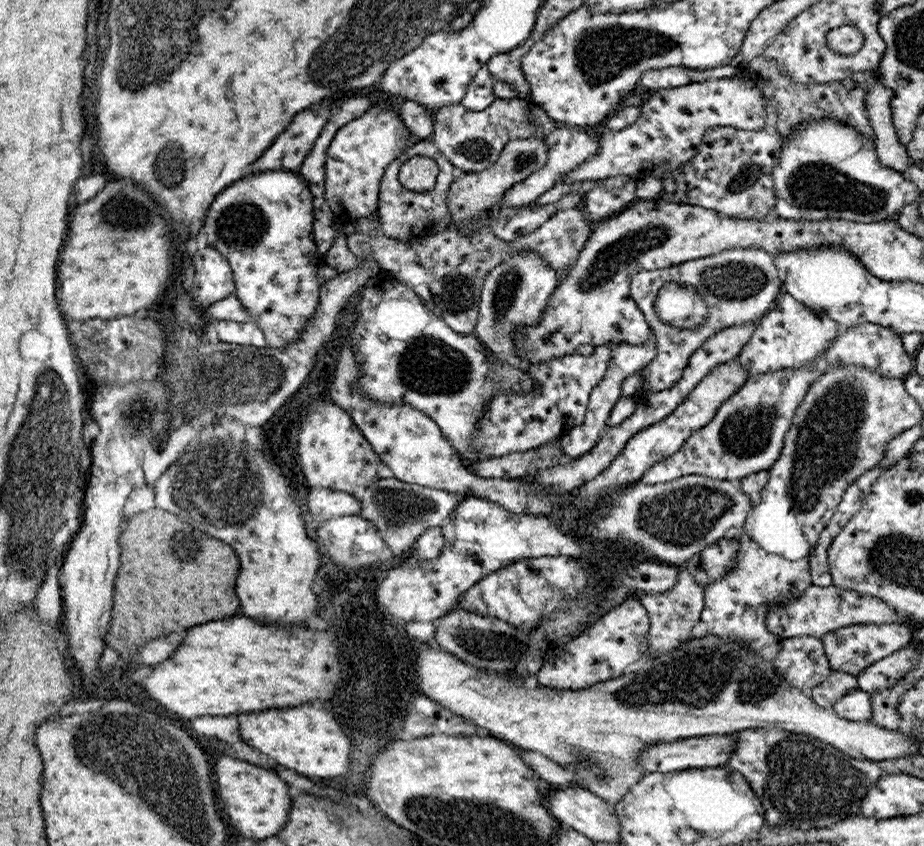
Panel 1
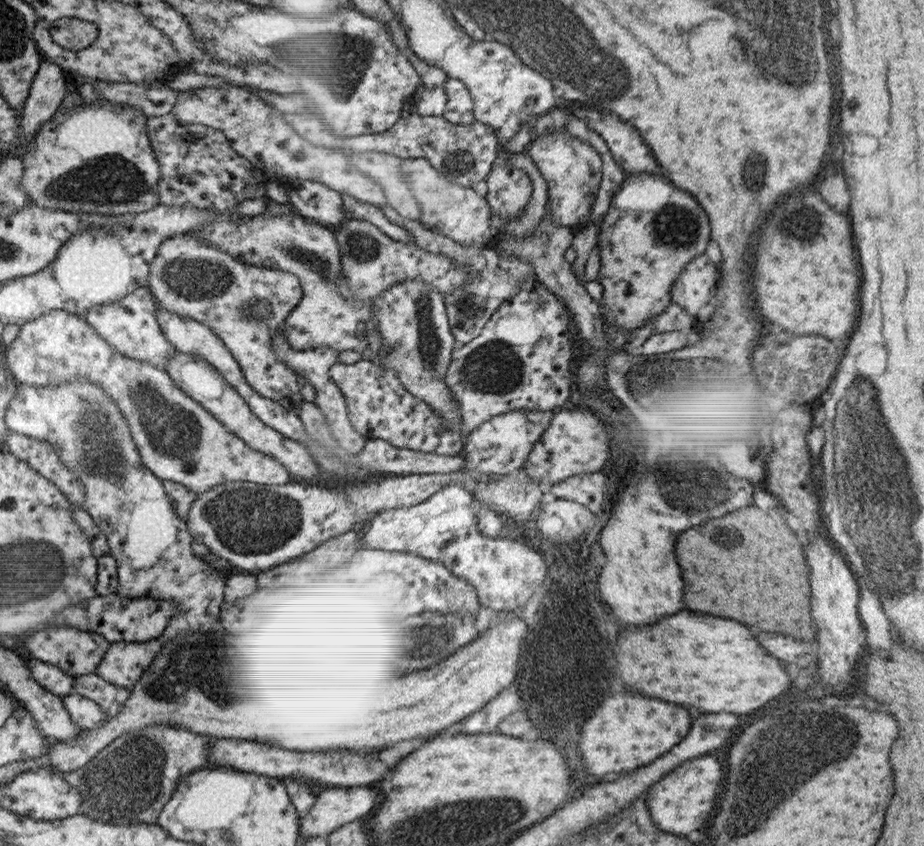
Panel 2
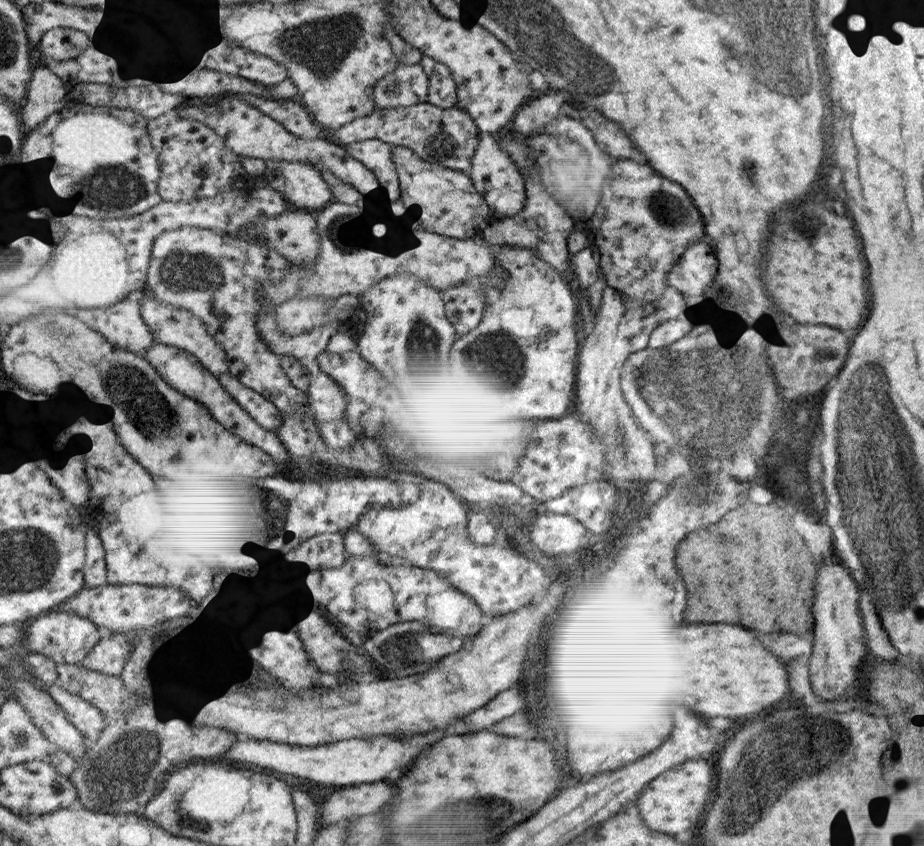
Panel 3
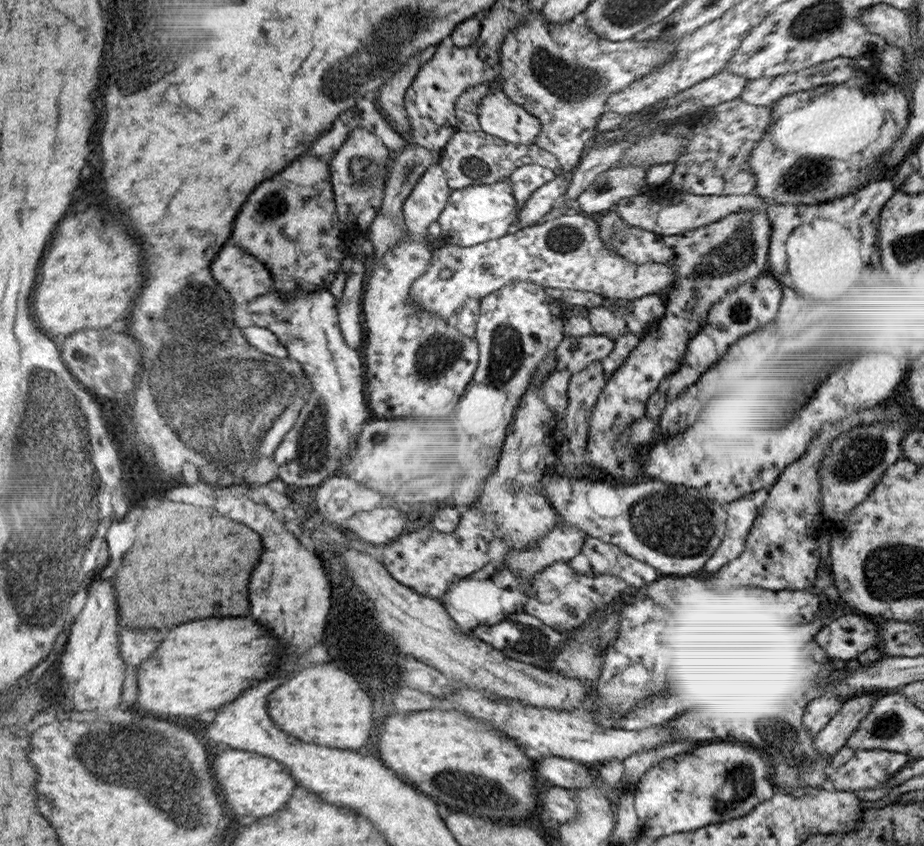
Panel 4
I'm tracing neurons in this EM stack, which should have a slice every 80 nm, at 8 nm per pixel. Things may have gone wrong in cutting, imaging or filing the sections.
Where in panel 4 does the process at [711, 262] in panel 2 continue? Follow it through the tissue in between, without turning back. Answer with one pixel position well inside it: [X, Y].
[247, 276]

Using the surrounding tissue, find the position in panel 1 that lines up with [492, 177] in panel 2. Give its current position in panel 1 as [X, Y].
[441, 161]

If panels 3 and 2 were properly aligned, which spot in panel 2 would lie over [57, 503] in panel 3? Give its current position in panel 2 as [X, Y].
[62, 513]

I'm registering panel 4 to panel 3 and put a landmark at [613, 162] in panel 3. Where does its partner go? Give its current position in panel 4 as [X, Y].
[317, 166]

